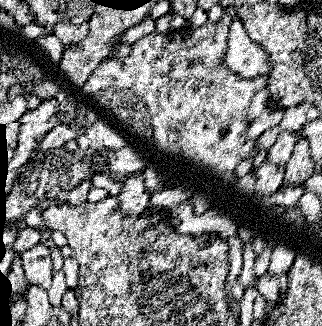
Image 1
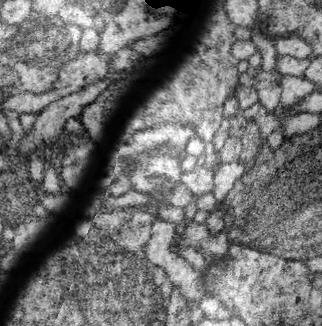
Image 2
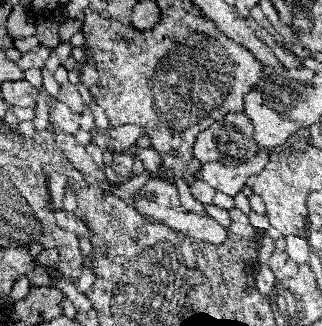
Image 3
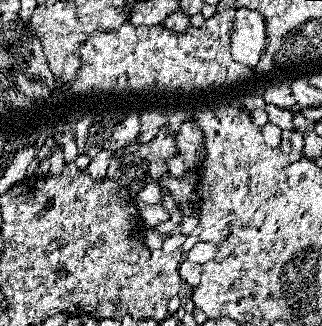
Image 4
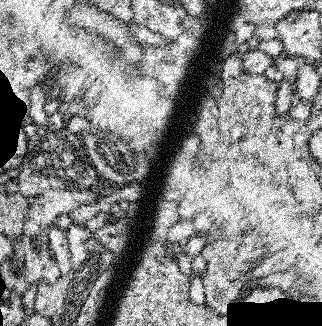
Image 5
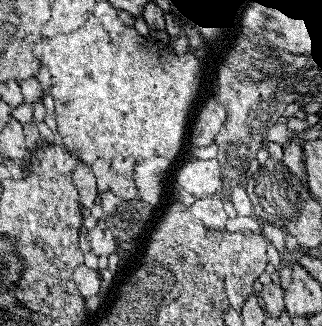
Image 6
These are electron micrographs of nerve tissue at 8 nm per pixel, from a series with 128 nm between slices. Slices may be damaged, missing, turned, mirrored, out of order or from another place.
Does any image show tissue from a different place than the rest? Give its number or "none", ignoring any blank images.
none

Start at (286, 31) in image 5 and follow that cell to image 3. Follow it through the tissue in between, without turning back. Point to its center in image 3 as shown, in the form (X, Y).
(20, 94)

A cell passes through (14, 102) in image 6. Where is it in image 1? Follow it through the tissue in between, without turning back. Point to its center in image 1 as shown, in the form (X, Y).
(295, 118)

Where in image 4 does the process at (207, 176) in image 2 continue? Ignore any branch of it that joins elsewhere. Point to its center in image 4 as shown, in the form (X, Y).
(152, 216)

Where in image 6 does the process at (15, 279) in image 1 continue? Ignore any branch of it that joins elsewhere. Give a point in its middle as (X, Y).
(319, 325)

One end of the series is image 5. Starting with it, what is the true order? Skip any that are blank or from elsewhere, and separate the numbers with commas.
5, 4, 6, 1, 2, 3

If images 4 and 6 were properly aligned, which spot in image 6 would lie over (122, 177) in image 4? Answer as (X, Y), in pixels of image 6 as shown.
(135, 221)

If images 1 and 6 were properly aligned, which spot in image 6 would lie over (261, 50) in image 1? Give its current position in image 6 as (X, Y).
(44, 14)

